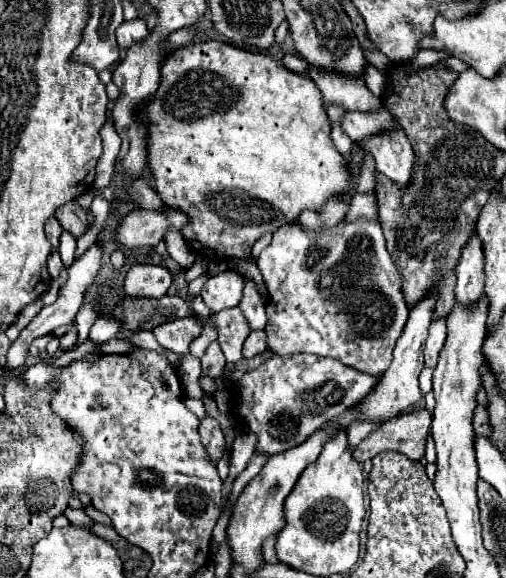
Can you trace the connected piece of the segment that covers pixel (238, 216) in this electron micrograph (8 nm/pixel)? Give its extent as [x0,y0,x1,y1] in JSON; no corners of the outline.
[139,40,351,258]

